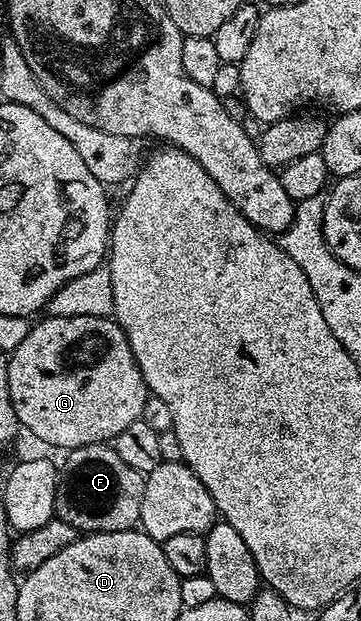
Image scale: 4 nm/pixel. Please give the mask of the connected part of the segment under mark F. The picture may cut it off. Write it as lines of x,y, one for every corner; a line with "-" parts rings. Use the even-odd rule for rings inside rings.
113,444
85,445
79,449
71,449
65,454
66,462
61,462
56,487
56,503
54,511
58,518
78,530
79,534
115,533
135,528
140,522
140,503
144,503
145,476
136,471
136,467
128,467
120,455
116,455

